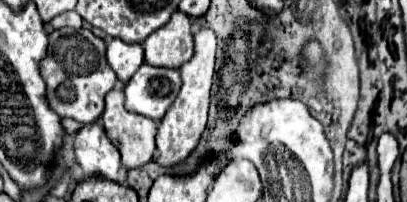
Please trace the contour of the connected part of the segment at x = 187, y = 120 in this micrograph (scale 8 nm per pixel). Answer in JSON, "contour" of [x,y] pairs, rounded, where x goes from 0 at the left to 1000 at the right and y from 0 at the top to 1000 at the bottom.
{"contour":[[[486,129],[477,158],[477,277],[442,327],[447,446],[428,525],[398,584],[383,663],[383,723],[388,723],[383,802],[403,832],[452,802],[491,703],[491,673],[506,634],[506,574],[516,515],[516,426],[526,386],[526,267],[531,267],[531,168],[521,158],[521,139]]]}

